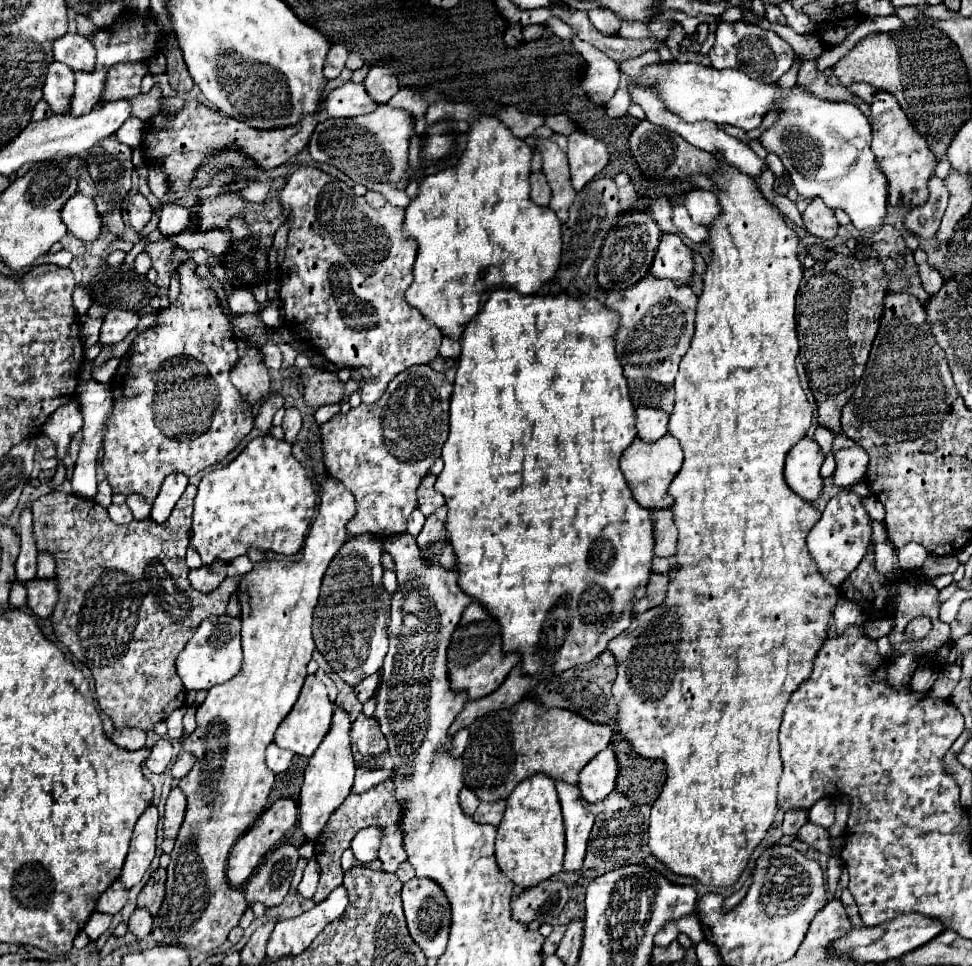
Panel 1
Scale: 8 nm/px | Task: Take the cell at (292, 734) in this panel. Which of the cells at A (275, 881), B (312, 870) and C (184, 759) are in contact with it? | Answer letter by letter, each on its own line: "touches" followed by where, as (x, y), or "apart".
A: apart
B: apart
C: apart

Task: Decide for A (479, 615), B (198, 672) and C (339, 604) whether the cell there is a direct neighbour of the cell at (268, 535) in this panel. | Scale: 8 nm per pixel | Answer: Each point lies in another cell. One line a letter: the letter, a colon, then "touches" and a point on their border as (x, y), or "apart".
A: apart
B: apart
C: apart

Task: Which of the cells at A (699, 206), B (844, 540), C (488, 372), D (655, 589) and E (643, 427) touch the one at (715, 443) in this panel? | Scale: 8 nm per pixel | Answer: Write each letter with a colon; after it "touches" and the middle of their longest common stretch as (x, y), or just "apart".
A: touches (721, 208)
B: touches (812, 556)
C: touches (622, 632)
D: touches (659, 605)
E: touches (667, 425)

